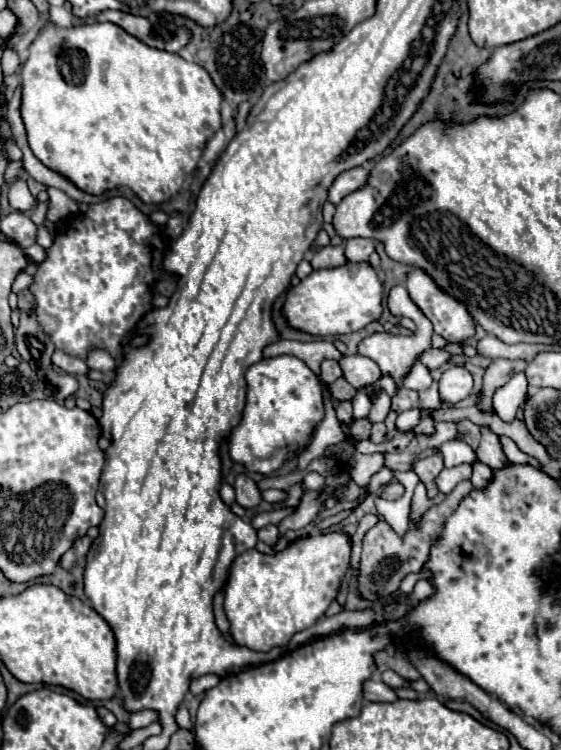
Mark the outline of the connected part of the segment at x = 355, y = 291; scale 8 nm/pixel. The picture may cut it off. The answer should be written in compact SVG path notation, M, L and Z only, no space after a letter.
M344 263L340 267L332 269L318 269L312 271L306 279L300 281L300 285L292 287L286 295L284 315L288 317L288 323L296 329L302 329L312 335L342 335L364 329L368 323L378 321L382 315L382 281L378 279L376 269L368 263Z

